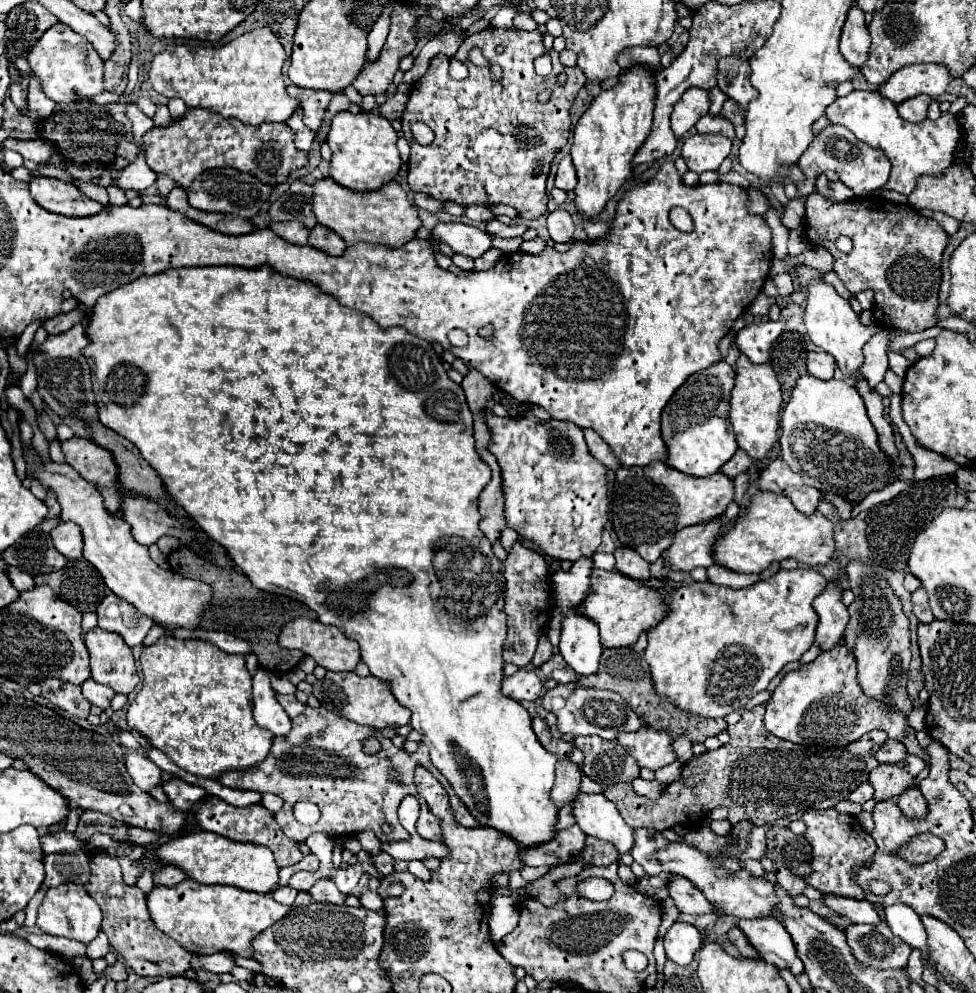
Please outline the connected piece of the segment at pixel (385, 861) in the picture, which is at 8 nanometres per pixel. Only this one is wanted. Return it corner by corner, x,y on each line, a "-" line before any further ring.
378,852
378,854
369,854
370,858
372,858
374,868
376,868
380,874
388,874
388,870
390,870
390,872
394,870
394,858
392,858
392,856
388,856
388,854
384,854
384,852

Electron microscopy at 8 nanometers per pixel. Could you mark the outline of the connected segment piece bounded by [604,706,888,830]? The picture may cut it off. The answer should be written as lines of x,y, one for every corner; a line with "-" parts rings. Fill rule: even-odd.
764,706
746,710
742,720
730,726
730,744
686,762
680,780
668,784
658,800
652,802
634,794
630,784
612,784
604,790
604,796
618,806
624,822
632,828
652,826
654,830
668,830
676,824
693,827
703,822
716,806
730,808
730,824
750,822
752,826
766,826
798,810
832,808
836,802
846,800
856,786
868,780
870,770
878,766
874,754
888,740
884,730
872,730
844,748
800,746
770,734
764,728
762,716
-
766,746
774,746
772,756
-
770,764
772,770
768,770

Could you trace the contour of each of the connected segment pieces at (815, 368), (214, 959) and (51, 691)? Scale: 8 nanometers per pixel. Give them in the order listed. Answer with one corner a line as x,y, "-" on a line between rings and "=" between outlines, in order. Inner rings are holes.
810,352
808,354
808,360
806,360
806,366
808,366
808,372
814,376
814,378
820,378
820,380
830,380
834,376
834,368
836,368
836,362
830,354
826,352
=
218,952
212,956
192,956
192,960
190,960
192,970
208,970
214,974
230,972
232,966
234,966
234,962
228,952
=
48,678
42,682
42,698
50,700
54,706
70,712
78,718
88,718
90,702
82,696
80,686
66,684
56,678

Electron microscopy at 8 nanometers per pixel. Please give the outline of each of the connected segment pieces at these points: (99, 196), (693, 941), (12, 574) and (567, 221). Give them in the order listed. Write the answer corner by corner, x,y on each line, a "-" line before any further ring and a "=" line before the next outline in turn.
72,180
72,184
76,184
82,192
89,198
100,202
103,206
108,206
109,197
106,189
101,187
97,183
91,182
80,182
80,180
=
674,922
664,936
666,956
676,964
690,964
700,946
702,938
698,928
686,922
=
6,566
6,574
8,574
8,578
10,578
10,582
14,584
14,588
16,590
28,590
32,584
34,584
34,580
32,580
32,576
28,576
28,574
24,574
22,570
18,570
18,568
12,568
12,566
=
554,210
548,214
548,232
554,242
570,242
574,236
574,220
566,210

